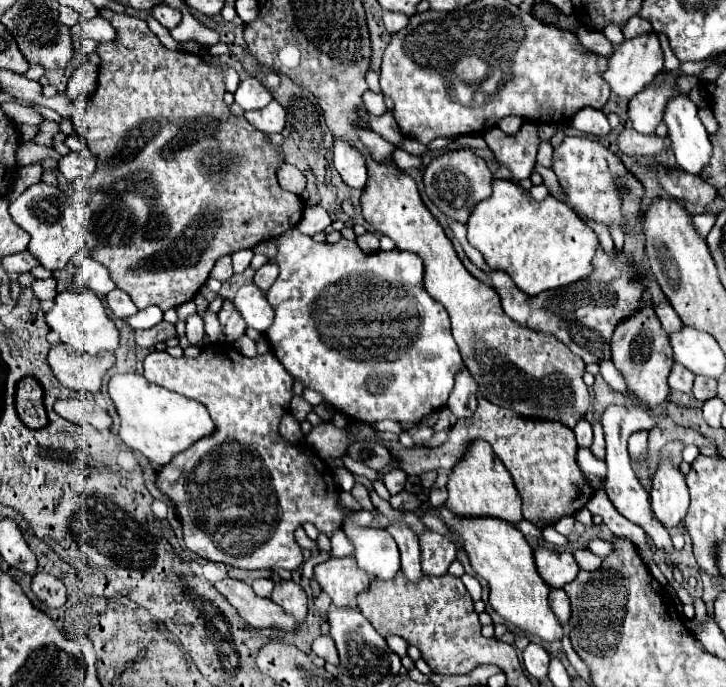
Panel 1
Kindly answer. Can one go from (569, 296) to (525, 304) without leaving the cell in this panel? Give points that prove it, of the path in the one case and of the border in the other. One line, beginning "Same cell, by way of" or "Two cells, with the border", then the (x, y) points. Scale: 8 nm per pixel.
Same cell, by way of (547, 302)

